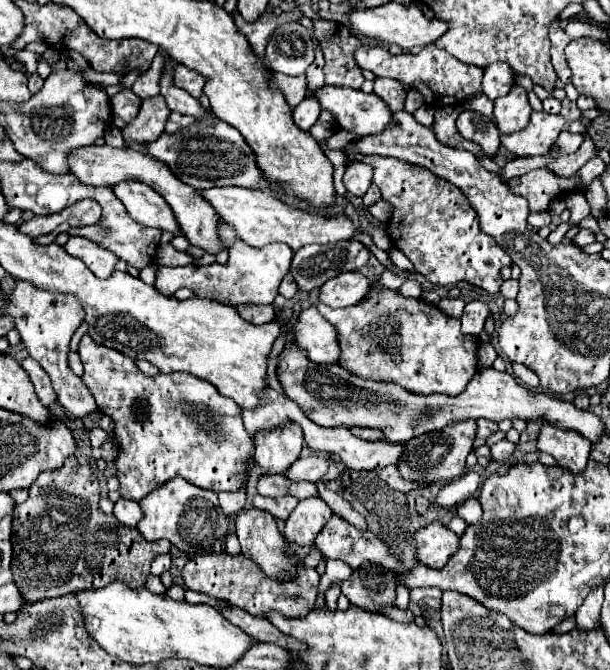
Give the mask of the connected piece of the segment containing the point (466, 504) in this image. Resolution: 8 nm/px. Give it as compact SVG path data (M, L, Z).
M475 497L463 501L459 507L457 507L457 515L465 521L465 523L477 523L481 519L481 505Z

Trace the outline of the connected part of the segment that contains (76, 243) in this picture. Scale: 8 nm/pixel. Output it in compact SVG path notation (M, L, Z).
M69 237L65 251L73 257L79 257L99 279L107 279L117 265L117 255L111 251L105 251L101 245L85 239L85 237Z

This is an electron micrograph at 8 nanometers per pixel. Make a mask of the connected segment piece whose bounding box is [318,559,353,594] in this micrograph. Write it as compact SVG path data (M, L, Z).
M326 559L325 573L320 577L319 593L324 593L332 582L347 579L353 572L353 569L346 563L334 559Z

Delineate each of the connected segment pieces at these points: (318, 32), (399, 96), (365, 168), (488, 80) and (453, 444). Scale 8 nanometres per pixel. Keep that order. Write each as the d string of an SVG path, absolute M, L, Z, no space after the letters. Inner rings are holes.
M327 19L315 21L313 33L321 41L325 55L325 67L323 67L325 83L337 87L361 89L365 77L361 73L361 67L357 67L353 55L357 47L361 47L363 43L343 23Z
M379 77L375 81L375 93L389 105L391 111L401 111L405 107L405 87L403 83L397 83L397 79Z
M347 163L347 171L343 177L343 183L347 187L349 193L363 197L365 191L369 189L369 185L373 183L373 169L367 163Z
M493 63L483 73L481 89L493 101L493 99L509 93L511 85L515 83L513 79L515 79L515 73L511 71L511 67L507 67L507 63Z
M461 421L461 423L451 425L451 427L441 429L437 433L423 435L407 445L403 443L403 453L401 453L399 463L397 463L399 473L409 481L423 481L425 485L435 485L441 481L459 479L465 473L465 459L473 449L475 429L477 429L475 421Z

